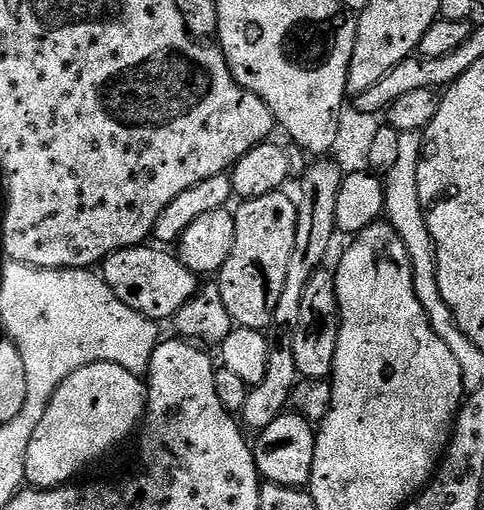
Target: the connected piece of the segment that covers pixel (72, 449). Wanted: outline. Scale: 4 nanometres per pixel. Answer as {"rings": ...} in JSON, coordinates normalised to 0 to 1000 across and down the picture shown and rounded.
{"rings":[[[192,712],[151,727],[110,775],[101,798],[93,798],[93,816],[68,861],[60,861],[60,884],[52,890],[54,949],[74,959],[120,959],[124,951],[153,945],[169,920],[186,916],[194,904],[229,888],[262,855],[289,839],[295,816],[304,810],[304,757],[285,731],[258,727],[242,712]]]}

